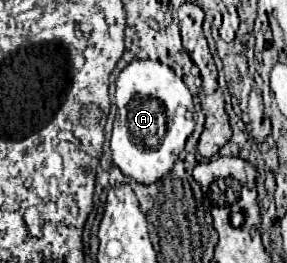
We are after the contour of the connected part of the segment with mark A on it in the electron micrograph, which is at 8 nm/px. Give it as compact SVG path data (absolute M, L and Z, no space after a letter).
M135 58L115 80L117 116L111 136L111 158L129 178L151 184L163 178L175 164L185 140L195 128L195 110L185 82L165 64L151 58Z

